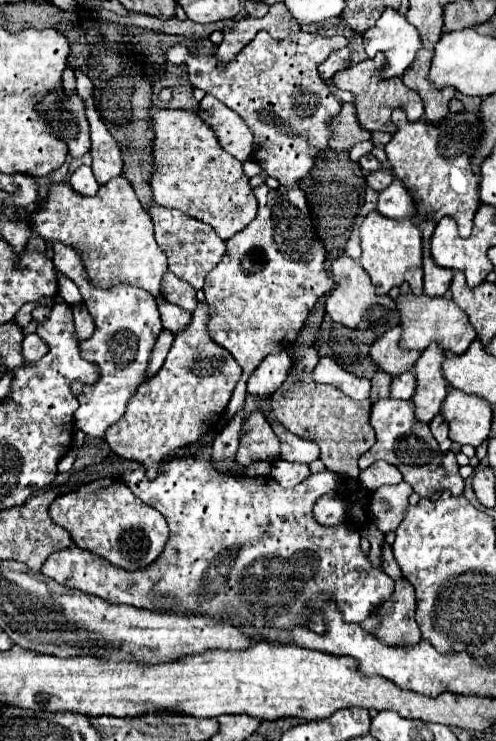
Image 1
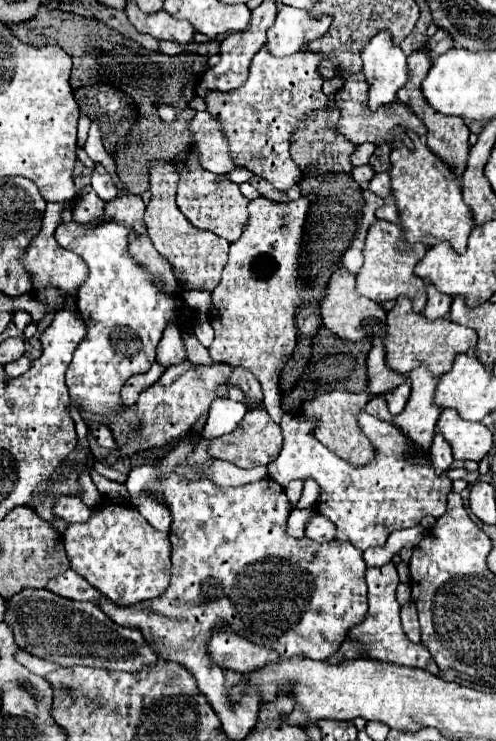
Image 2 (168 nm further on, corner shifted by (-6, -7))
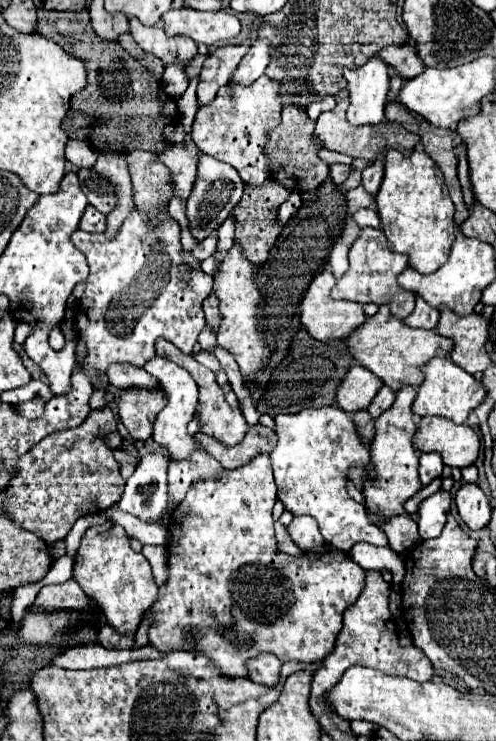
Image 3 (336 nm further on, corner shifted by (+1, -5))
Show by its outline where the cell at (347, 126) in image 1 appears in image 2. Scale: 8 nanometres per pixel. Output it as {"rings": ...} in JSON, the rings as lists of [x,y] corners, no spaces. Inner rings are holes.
{"rings":[[[330,101],[330,107],[326,111],[312,111],[312,115],[306,115],[300,123],[300,127],[292,133],[292,159],[294,163],[300,167],[302,177],[312,173],[324,175],[324,173],[348,173],[352,169],[350,163],[350,155],[356,149],[354,143],[346,141],[342,135],[338,135],[336,129],[336,121],[338,121],[338,109],[334,105],[334,101]]]}

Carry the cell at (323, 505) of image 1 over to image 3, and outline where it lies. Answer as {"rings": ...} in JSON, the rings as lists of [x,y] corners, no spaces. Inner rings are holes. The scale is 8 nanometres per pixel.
{"rings":[[[309,515],[295,517],[287,529],[289,529],[291,539],[293,539],[303,551],[315,549],[315,547],[319,547],[319,545],[325,543],[323,537],[321,537],[321,533],[319,533],[317,521],[315,521],[313,517],[309,517]]]}

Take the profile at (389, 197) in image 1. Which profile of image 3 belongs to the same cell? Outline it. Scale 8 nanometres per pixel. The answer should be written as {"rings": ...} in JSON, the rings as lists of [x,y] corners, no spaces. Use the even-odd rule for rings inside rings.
{"rings":[[[359,209],[355,215],[353,215],[353,219],[357,221],[357,225],[361,227],[361,229],[365,229],[365,227],[375,227],[375,229],[381,229],[381,221],[379,221],[379,215],[377,215],[377,211],[375,209]]]}

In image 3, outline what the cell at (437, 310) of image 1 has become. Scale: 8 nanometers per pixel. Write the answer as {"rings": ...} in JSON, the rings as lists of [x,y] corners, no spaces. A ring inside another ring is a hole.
{"rings":[[[381,305],[379,311],[365,321],[363,329],[357,329],[357,333],[347,339],[347,343],[359,365],[369,367],[369,371],[393,391],[399,391],[403,385],[421,385],[425,379],[421,367],[431,357],[447,357],[453,349],[453,339],[439,335],[437,329],[413,329],[405,325],[389,311],[389,305]]]}

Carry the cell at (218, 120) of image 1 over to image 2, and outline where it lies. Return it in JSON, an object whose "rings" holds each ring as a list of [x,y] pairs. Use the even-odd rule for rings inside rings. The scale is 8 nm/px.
{"rings":[[[208,111],[196,113],[196,117],[188,125],[192,133],[192,149],[198,153],[200,165],[212,173],[228,173],[236,165],[228,153],[228,141],[220,131],[220,123],[208,115]]]}

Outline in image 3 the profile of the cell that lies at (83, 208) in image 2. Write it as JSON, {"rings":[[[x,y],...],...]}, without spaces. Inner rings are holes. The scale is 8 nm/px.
{"rings":[[[87,205],[83,217],[81,217],[81,223],[79,223],[79,229],[83,231],[91,231],[91,233],[101,233],[105,231],[105,215],[99,213],[97,209],[93,209],[93,205]]]}

